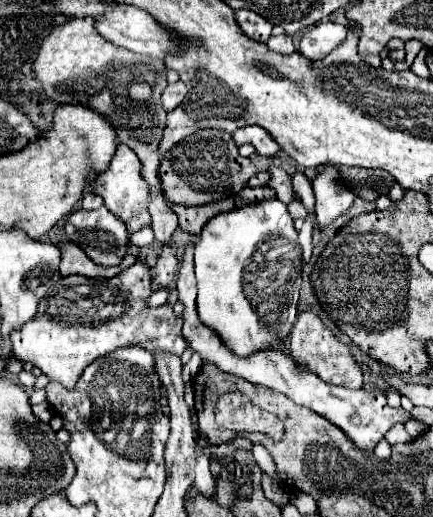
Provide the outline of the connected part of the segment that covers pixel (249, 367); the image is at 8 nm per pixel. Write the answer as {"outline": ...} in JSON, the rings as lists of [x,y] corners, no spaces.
{"outline":[[[190,241],[184,247],[182,253],[182,261],[180,261],[180,269],[176,275],[176,289],[178,289],[178,297],[184,303],[184,329],[182,333],[186,335],[190,347],[202,355],[204,361],[214,363],[220,371],[242,377],[250,383],[258,383],[264,385],[268,389],[274,389],[278,393],[284,393],[286,397],[290,397],[294,403],[312,409],[314,413],[326,417],[330,423],[334,423],[338,429],[342,429],[350,441],[366,453],[372,453],[374,447],[378,445],[378,441],[388,433],[388,429],[398,423],[398,421],[406,421],[406,411],[404,409],[392,409],[386,403],[386,395],[382,391],[352,391],[352,389],[344,389],[344,387],[334,387],[324,383],[322,379],[318,379],[318,375],[310,373],[310,371],[300,371],[300,367],[296,363],[292,363],[290,355],[284,355],[282,351],[258,351],[256,355],[250,357],[238,357],[234,355],[224,343],[222,339],[218,339],[218,335],[206,327],[204,323],[200,323],[198,319],[198,311],[196,311],[196,277],[194,277],[194,243]]]}

